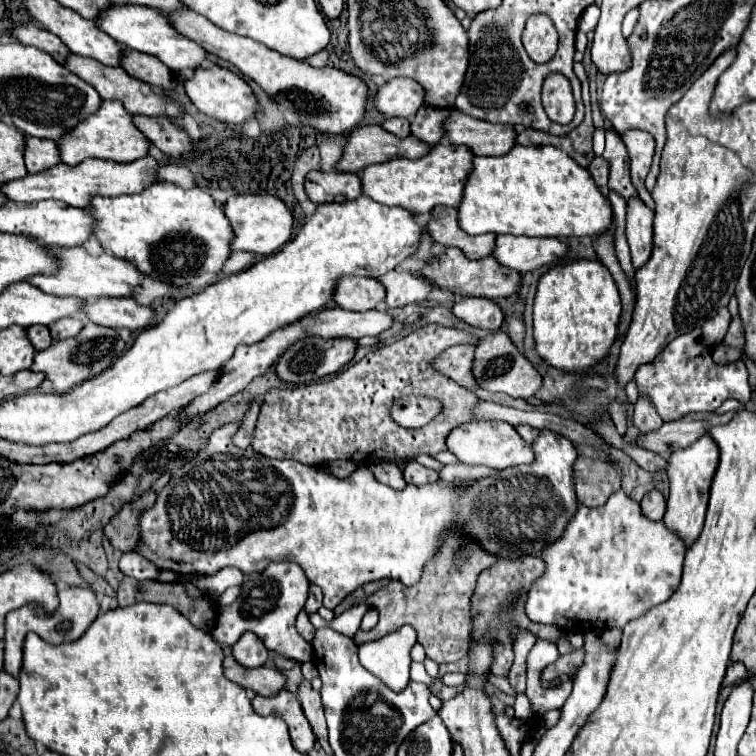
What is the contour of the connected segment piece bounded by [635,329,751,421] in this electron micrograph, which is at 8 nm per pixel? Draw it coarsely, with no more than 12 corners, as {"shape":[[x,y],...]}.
{"shape":[[701,329],[635,373],[663,421],[751,399],[745,363],[717,365]]}

